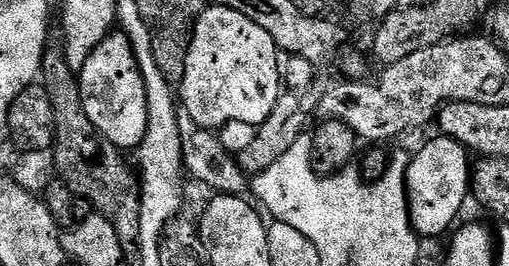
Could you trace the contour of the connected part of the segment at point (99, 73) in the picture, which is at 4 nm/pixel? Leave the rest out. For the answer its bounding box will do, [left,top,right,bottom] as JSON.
[77,33,149,149]

